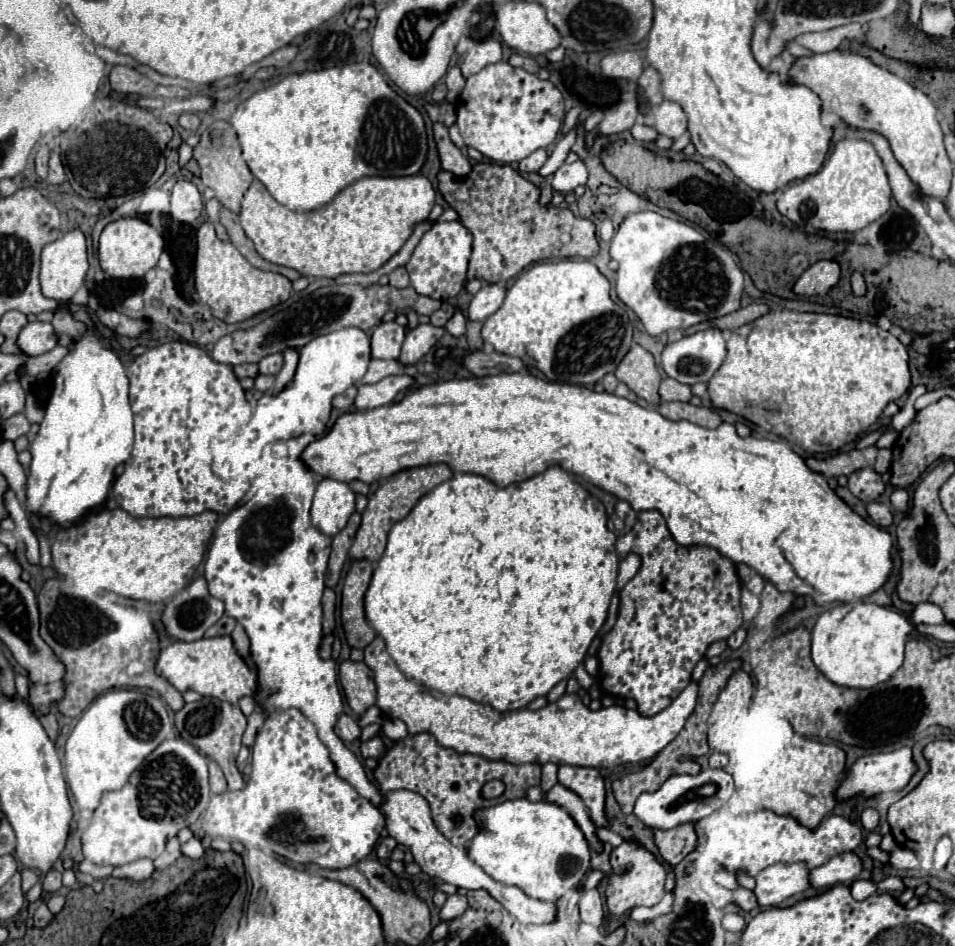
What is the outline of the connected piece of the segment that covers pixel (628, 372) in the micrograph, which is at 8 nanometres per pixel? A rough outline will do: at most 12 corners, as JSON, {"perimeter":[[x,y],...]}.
{"perimeter":[[632,349],[614,375],[638,397],[660,403],[660,373],[652,353]]}

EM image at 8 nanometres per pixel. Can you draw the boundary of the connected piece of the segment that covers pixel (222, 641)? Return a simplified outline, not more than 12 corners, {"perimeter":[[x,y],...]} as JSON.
{"perimeter":[[230,637],[174,641],[156,673],[172,687],[238,703],[256,693]]}

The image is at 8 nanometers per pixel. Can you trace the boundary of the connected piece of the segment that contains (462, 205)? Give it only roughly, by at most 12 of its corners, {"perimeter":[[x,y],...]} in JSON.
{"perimeter":[[510,165],[438,189],[474,235],[468,279],[598,255],[596,225]]}

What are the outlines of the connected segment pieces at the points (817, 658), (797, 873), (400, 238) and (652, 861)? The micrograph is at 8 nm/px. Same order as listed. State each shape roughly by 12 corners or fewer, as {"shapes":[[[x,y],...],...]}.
{"shapes":[[[874,603],[824,611],[812,661],[872,689],[904,661],[908,619]],[[770,865],[756,877],[760,907],[810,887],[806,865]],[[424,175],[362,177],[294,213],[260,181],[240,223],[306,277],[372,273],[434,207]],[[636,841],[610,853],[606,907],[624,915],[664,897],[666,869]]]}

